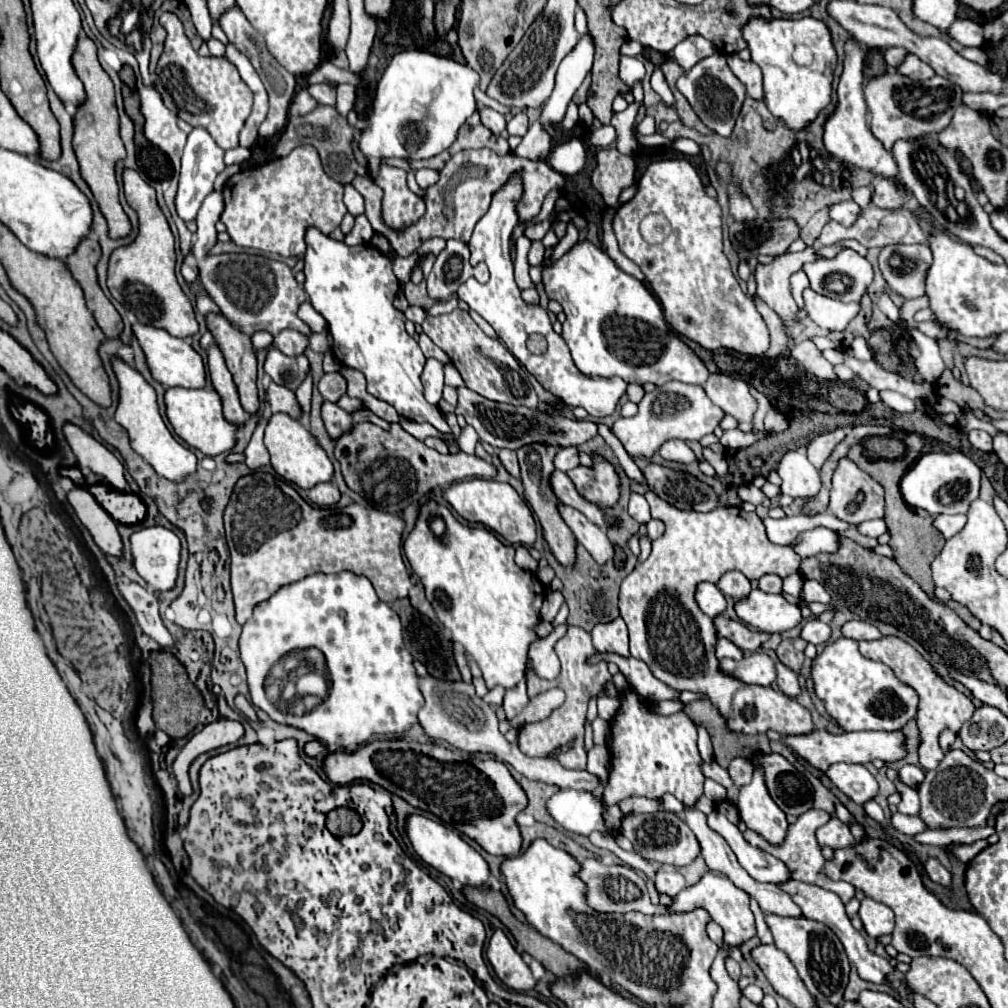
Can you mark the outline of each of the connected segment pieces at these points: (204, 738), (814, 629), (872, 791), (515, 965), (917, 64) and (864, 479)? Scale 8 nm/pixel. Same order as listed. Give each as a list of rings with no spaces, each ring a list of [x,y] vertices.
[[[218,719],[210,725],[206,725],[200,733],[196,733],[180,751],[180,755],[174,761],[174,775],[178,781],[178,787],[182,791],[182,795],[190,795],[192,793],[192,785],[190,785],[190,777],[188,777],[188,769],[192,765],[192,761],[212,749],[236,743],[240,737],[244,735],[244,727],[240,721],[230,721],[230,719]]]
[[[812,619],[808,621],[804,627],[802,627],[802,639],[806,639],[808,643],[814,643],[814,645],[820,645],[820,643],[826,643],[830,639],[830,625],[822,623],[820,619]]]
[[[838,763],[832,765],[826,775],[846,797],[850,797],[858,805],[872,801],[878,793],[878,783],[864,765]]]
[[[502,929],[494,931],[488,949],[486,949],[488,961],[496,975],[514,991],[528,991],[536,985],[536,979],[532,977],[530,967],[524,963],[520,953],[512,947],[510,939]]]
[[[906,55],[906,61],[898,67],[898,73],[906,75],[914,81],[924,81],[924,79],[930,79],[930,77],[936,75],[934,69],[928,63],[924,63],[922,59],[918,59],[914,55]]]
[[[846,457],[838,463],[838,469],[834,471],[834,477],[832,477],[828,513],[852,525],[858,525],[868,519],[882,519],[884,517],[884,489]]]

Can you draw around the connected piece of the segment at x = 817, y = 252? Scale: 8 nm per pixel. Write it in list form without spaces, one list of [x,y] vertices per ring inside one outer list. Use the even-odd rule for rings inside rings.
[[[828,245],[828,247],[820,247],[820,249],[806,247],[806,249],[800,251],[800,253],[784,253],[784,255],[778,255],[776,261],[770,263],[770,265],[758,265],[758,267],[756,267],[758,295],[760,295],[760,299],[762,299],[768,307],[772,307],[772,309],[782,317],[784,329],[786,329],[786,337],[788,337],[788,339],[794,339],[794,337],[798,337],[798,335],[804,331],[804,325],[796,319],[798,305],[796,305],[796,301],[792,299],[792,293],[790,293],[790,283],[788,283],[790,275],[796,273],[804,263],[816,261],[816,259],[830,259],[830,257],[838,255],[842,249],[846,249],[846,247],[844,247],[844,245]]]

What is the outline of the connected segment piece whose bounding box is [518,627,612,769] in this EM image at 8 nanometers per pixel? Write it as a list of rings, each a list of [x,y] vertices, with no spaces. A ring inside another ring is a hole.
[[[568,627],[566,635],[562,639],[558,639],[558,643],[554,645],[554,651],[560,657],[562,663],[562,671],[556,679],[546,681],[536,677],[536,673],[532,669],[526,669],[526,687],[528,687],[528,697],[536,697],[540,693],[544,693],[546,689],[552,687],[560,687],[566,693],[566,701],[560,709],[552,711],[552,715],[540,723],[532,723],[532,725],[524,725],[520,729],[520,751],[528,757],[554,757],[562,767],[566,769],[586,769],[586,751],[584,751],[584,721],[586,721],[586,707],[588,707],[588,699],[598,695],[602,689],[605,689],[608,681],[612,680],[612,675],[608,670],[606,661],[598,661],[598,663],[588,663],[590,656],[598,653],[592,644],[591,635],[584,629],[578,627]],[[570,745],[568,751],[556,753],[556,749]]]

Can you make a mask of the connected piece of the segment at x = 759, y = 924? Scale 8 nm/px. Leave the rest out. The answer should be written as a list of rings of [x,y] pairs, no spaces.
[[[754,897],[750,899],[750,909],[754,914],[757,936],[759,937],[760,941],[762,943],[772,943],[773,942],[772,933],[765,922],[764,913],[760,911],[760,907],[756,899],[754,899]]]

